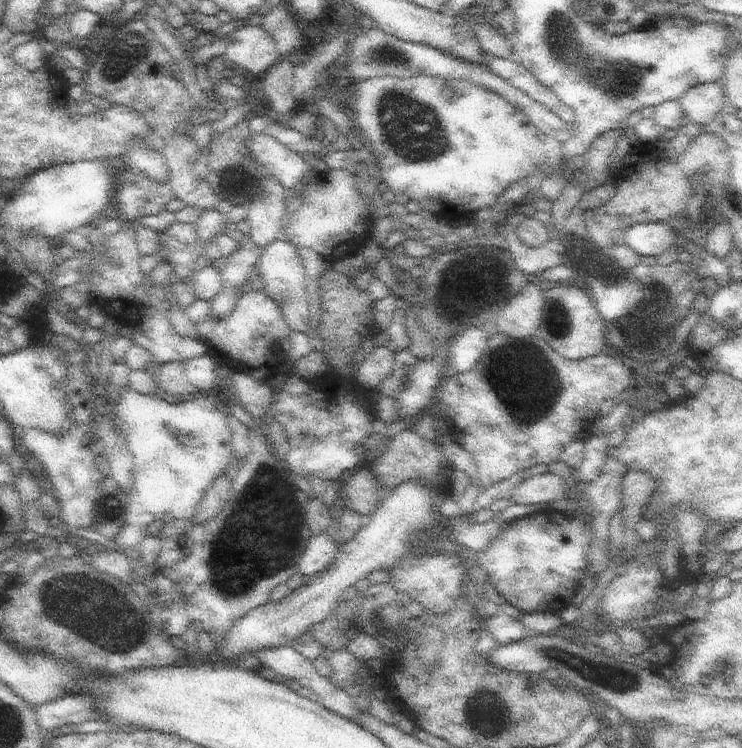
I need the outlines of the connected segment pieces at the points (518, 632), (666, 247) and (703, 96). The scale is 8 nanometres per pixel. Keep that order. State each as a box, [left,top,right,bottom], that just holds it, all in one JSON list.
[[483,610,530,645],[625,223,676,256],[678,81,726,125]]

